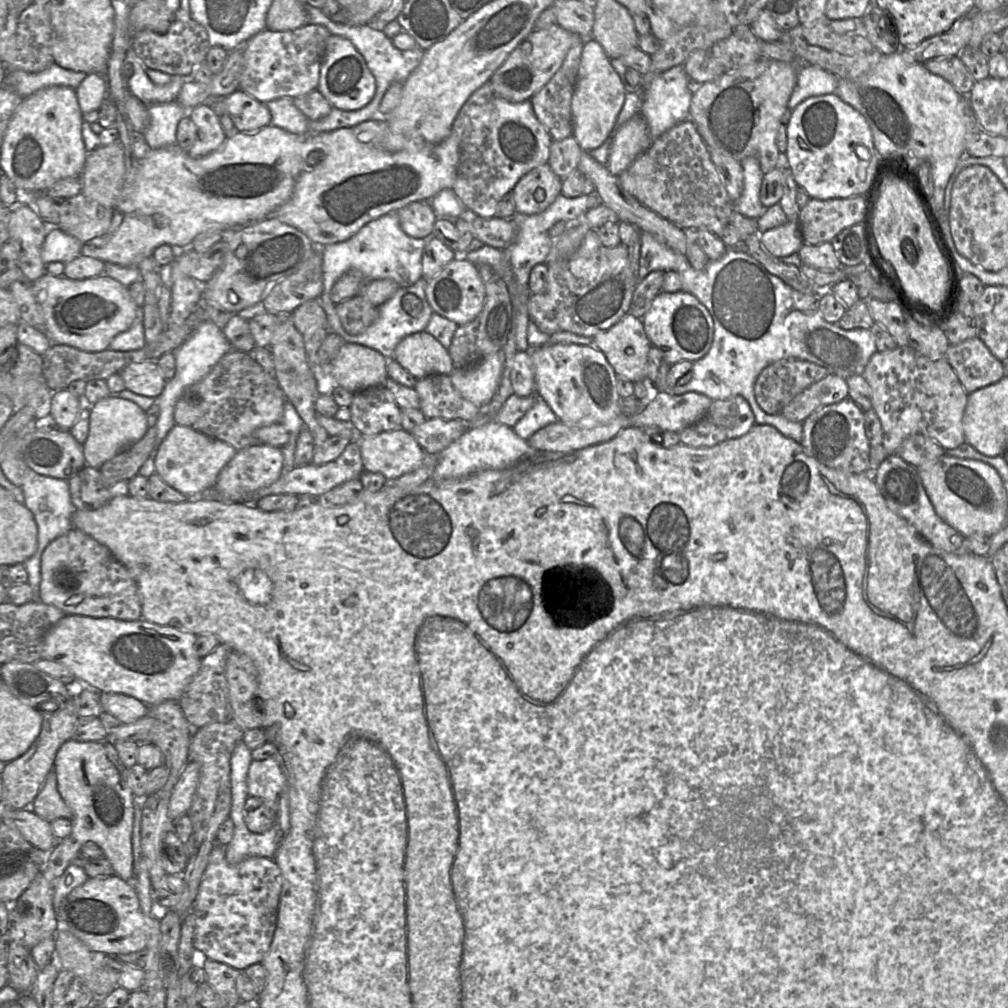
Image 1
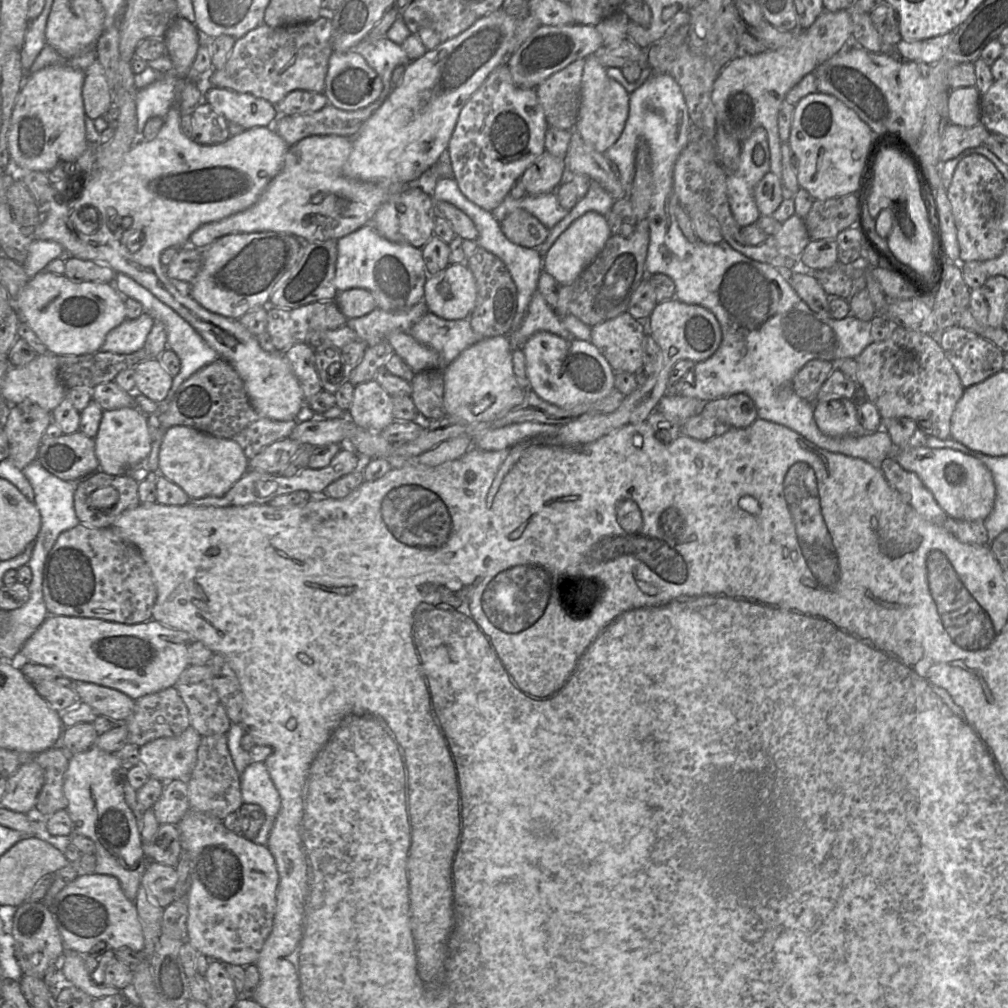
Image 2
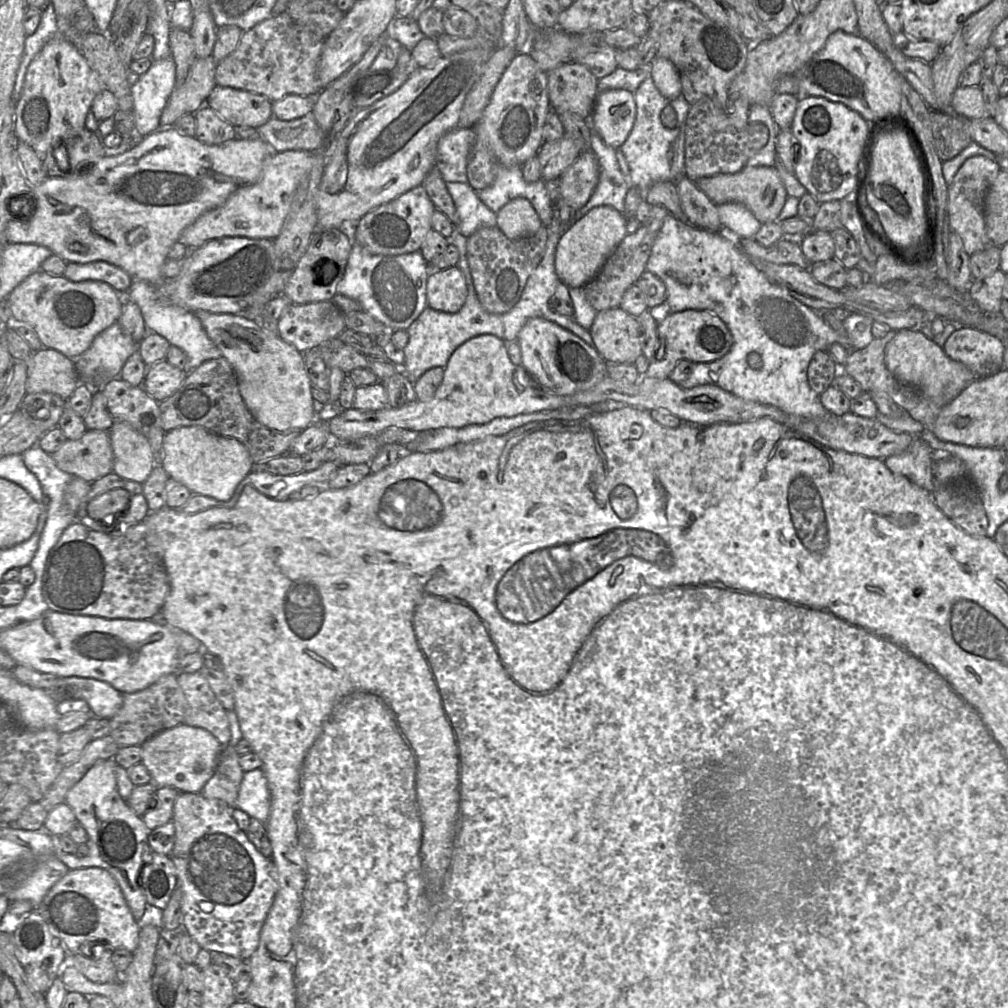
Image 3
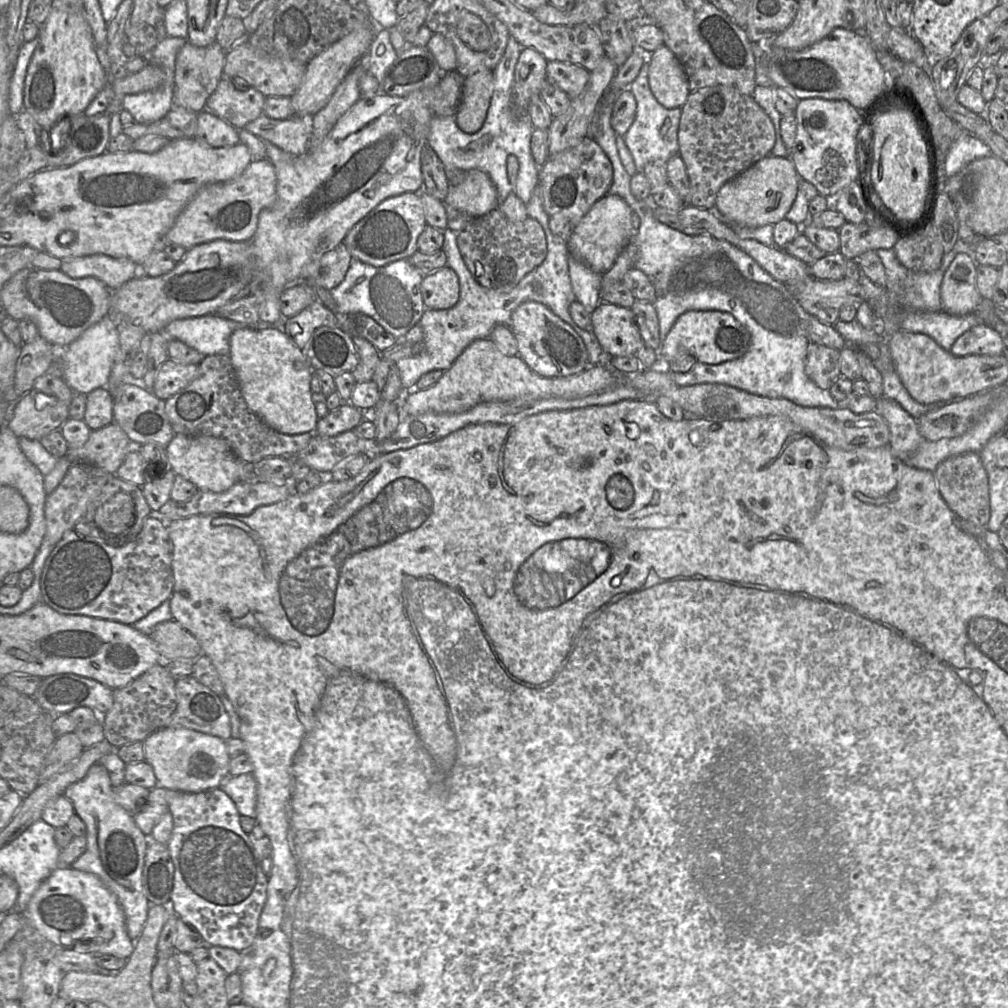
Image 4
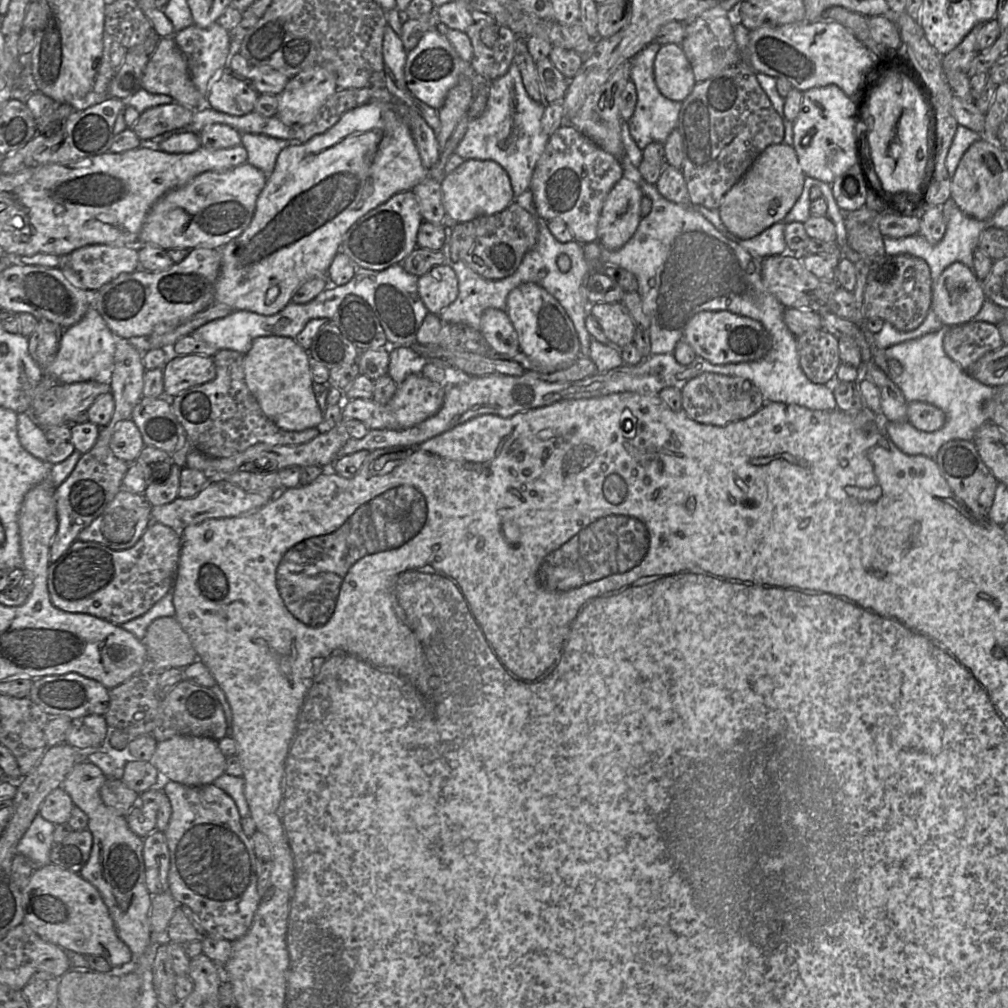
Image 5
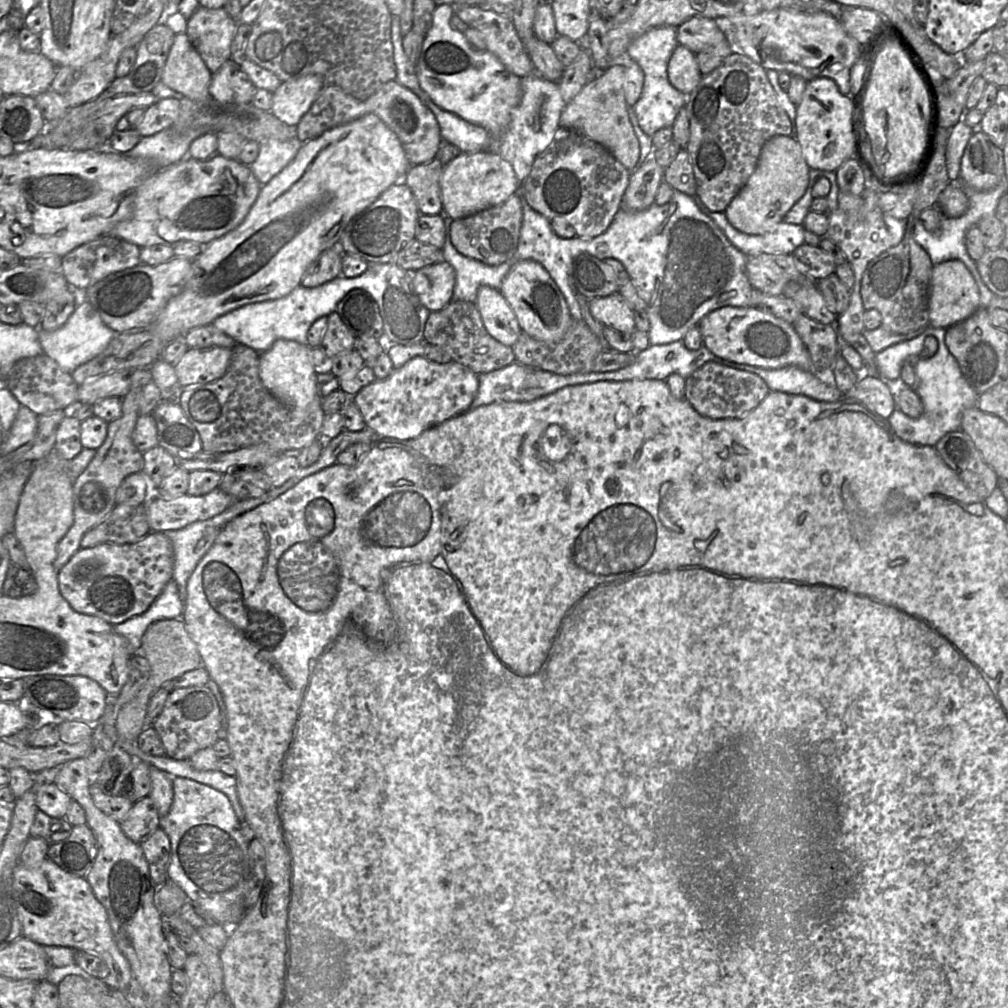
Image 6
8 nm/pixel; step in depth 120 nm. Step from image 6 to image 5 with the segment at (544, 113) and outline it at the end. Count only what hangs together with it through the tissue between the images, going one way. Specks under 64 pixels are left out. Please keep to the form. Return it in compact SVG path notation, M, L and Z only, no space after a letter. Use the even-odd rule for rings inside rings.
M514 59L503 76L490 82L485 111L480 117L469 120L466 133L454 153L464 160L492 160L498 163L507 172L513 195L517 198L529 189L536 163L551 137L541 127L545 105L530 98Z

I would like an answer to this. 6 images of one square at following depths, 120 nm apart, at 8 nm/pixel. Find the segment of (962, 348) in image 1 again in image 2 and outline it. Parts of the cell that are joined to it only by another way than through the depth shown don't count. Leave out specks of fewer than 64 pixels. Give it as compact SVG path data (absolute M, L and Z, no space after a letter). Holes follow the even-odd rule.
M959 326L945 330L940 346L964 388L983 382L1003 370L1003 351L970 330Z

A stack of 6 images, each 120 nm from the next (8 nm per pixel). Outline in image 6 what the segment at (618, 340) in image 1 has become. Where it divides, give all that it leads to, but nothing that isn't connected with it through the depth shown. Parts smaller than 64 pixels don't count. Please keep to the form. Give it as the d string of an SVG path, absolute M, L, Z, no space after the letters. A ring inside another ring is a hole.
M619 291L590 299L588 309L592 317L603 326L629 335L636 329L634 311Z

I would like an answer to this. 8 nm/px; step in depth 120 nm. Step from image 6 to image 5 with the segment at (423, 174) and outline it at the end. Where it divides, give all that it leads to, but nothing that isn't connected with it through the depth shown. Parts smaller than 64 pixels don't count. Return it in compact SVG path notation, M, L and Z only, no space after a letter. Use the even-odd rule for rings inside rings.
M429 177L416 185L412 191L419 201L423 220L434 224L441 224L446 212L442 205L440 182Z

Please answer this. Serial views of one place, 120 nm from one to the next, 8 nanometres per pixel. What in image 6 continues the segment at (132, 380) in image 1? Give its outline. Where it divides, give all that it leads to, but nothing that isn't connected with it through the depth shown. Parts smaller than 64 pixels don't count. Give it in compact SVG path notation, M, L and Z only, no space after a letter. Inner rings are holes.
M218 346L189 348L174 364L180 389L221 378L228 369L231 354L232 349Z

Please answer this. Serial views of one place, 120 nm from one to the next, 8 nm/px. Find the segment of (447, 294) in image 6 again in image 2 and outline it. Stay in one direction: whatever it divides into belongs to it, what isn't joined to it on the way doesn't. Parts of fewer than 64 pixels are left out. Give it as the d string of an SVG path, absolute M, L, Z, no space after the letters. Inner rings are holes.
M454 263L437 274L430 275L425 284L424 301L429 311L446 320L470 317L477 299L474 275L466 263Z

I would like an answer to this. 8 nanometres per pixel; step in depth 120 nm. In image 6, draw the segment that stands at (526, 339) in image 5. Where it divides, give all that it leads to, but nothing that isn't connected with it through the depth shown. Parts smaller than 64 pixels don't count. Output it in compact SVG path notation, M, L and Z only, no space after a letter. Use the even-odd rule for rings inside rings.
M523 260L513 265L502 281L500 292L513 310L521 331L536 340L560 341L573 320L558 286L536 261Z

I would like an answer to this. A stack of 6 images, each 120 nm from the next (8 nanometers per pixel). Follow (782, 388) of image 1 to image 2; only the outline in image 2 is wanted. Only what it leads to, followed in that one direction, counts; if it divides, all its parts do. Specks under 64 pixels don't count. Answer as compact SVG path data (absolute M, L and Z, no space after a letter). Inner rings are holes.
M819 359L810 360L794 376L791 386L799 397L813 401L834 369L833 362Z

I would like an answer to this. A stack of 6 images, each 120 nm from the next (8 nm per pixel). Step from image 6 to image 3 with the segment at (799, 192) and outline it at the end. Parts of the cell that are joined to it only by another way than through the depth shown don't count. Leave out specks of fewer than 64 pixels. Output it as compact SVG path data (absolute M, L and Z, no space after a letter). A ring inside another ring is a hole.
M745 166L739 172L716 174L694 183L697 183L697 187L718 206L729 202L743 204L761 224L776 222L788 198L785 186L775 167Z

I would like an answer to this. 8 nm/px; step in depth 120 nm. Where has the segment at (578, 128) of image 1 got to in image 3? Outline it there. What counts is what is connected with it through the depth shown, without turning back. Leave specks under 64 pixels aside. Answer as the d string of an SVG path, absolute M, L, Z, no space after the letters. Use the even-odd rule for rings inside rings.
M610 89L596 95L589 122L606 145L617 149L627 138L634 117L634 94L628 90Z

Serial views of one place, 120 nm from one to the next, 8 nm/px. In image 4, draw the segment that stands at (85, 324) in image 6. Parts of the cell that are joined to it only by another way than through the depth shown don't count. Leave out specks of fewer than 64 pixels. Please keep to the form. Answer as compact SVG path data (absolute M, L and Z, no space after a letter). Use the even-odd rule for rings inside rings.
M109 315L86 329L65 348L56 348L61 360L61 376L75 393L89 394L106 387L118 353L117 322Z

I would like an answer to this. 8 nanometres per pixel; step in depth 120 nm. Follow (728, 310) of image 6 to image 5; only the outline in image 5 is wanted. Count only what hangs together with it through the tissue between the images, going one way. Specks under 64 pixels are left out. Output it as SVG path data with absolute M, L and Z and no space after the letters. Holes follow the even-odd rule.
M727 310L698 312L686 324L682 339L711 364L759 360L772 346L772 339L760 322Z

